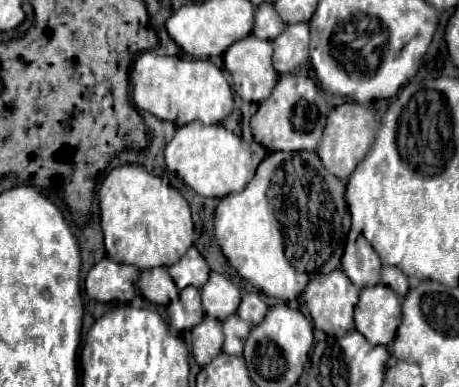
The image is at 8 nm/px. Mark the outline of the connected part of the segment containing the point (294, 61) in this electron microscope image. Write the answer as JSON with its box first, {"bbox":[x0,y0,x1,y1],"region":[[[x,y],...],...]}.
{"bbox":[272,24,310,74],"region":[[[292,24],[272,42],[274,44],[274,68],[280,74],[292,72],[308,62],[310,34],[308,24]]]}

